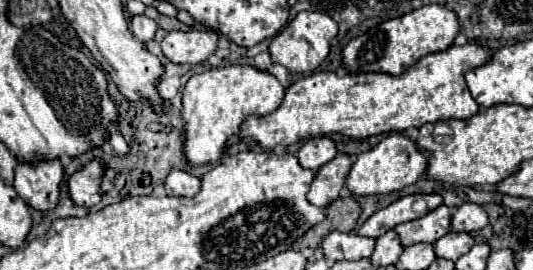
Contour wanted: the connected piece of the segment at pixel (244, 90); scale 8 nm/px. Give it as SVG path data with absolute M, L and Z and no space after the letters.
M223 65L223 67L209 69L205 73L193 75L183 89L183 119L187 123L187 127L185 127L185 155L187 155L187 159L193 165L219 161L221 151L233 141L233 137L237 137L243 117L273 113L281 105L283 93L285 93L285 89L273 73L261 71L253 65Z

